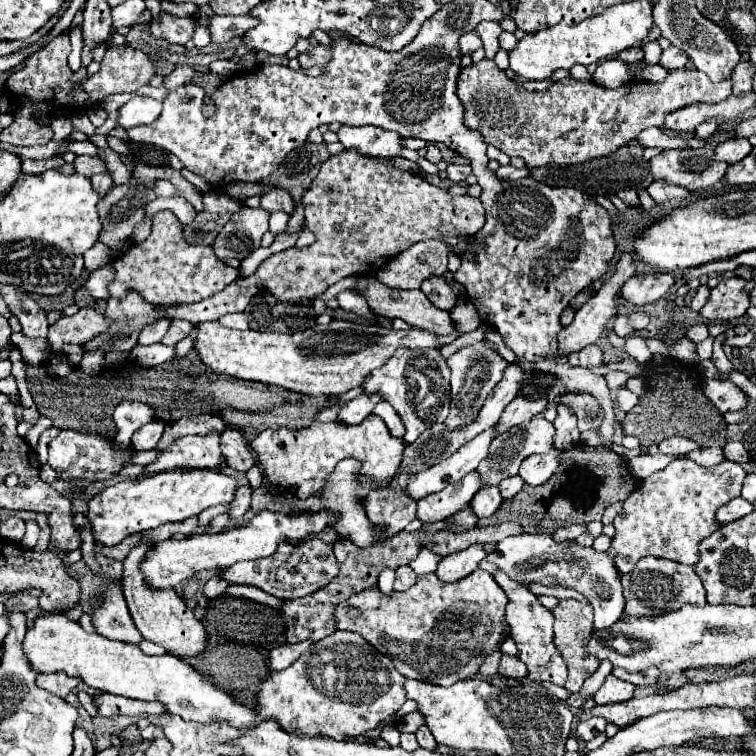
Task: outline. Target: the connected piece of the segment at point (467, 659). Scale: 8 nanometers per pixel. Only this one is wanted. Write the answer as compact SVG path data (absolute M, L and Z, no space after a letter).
M476 569L456 583L444 583L436 573L426 573L404 593L392 591L384 595L376 585L368 587L338 603L334 619L336 629L360 633L370 645L390 657L404 677L448 687L476 675L482 659L500 650L506 603L506 593L484 569Z

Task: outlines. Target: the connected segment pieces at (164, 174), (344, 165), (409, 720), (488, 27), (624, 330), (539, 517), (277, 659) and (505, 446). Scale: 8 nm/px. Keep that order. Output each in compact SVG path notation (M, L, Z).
M136 161L136 169L132 173L132 179L130 183L126 185L114 185L112 191L102 199L98 201L98 215L100 215L100 221L102 221L102 233L100 233L100 241L104 245L118 245L122 239L128 239L132 235L132 229L136 227L136 223L140 223L144 219L144 207L154 199L154 191L152 191L152 183L158 181L158 179L168 179L176 185L178 193L182 193L184 199L188 199L196 211L202 209L202 195L196 193L194 185L188 183L180 171L172 169L172 167L148 167L148 165L142 165Z
M344 149L342 153L332 155L320 167L310 189L304 193L302 205L304 205L304 215L306 215L304 227L312 231L316 237L312 245L302 247L302 249L290 247L286 251L280 251L268 257L250 277L236 279L234 285L228 285L222 293L216 293L214 297L206 301L192 303L192 305L156 305L156 313L168 319L186 319L196 325L204 321L216 321L226 313L244 311L250 299L260 289L270 291L272 295L276 295L278 301L314 299L346 275L374 275L378 269L382 269L382 265L386 265L386 261L390 261L390 257L398 255L400 251L414 245L416 241L436 239L440 235L474 235L484 225L484 205L478 197L472 197L472 195L450 197L446 189L434 187L418 175L398 171L392 167L390 161L374 159L354 149Z
M414 711L414 713L408 713L402 721L400 721L400 725L398 725L398 729L402 731L402 733L414 733L420 725L424 725L426 723L426 717L420 713L420 711Z
M480 23L480 25L476 27L476 33L478 33L478 37L480 37L482 43L484 43L486 57L488 57L488 59L494 59L498 47L500 47L500 45L498 45L498 35L502 33L500 23Z
M618 315L614 321L613 330L619 337L626 337L629 334L631 325L628 323L627 315Z
M582 443L582 445L576 445L576 447L568 449L566 453L562 453L560 471L556 471L544 485L538 485L538 487L524 485L522 491L514 499L506 499L500 505L500 509L492 517L482 519L480 525L500 525L506 521L518 521L518 523L526 525L526 531L530 531L530 533L544 533L544 531L552 533L558 527L568 527L574 523L590 523L590 521L602 519L604 509L608 505L612 505L614 501L624 499L626 493L634 491L636 483L638 481L628 473L628 467L618 453L614 453L608 447L588 447Z
M302 641L302 643L292 643L292 645L280 645L270 651L270 667L274 671L290 667L302 653L306 653L314 641Z
M534 417L534 419L526 421L526 425L516 425L508 433L498 435L490 445L488 457L478 465L478 471L482 475L482 485L492 485L492 483L498 485L504 477L518 473L522 459L526 459L534 453L548 453L554 445L554 433L556 433L556 429L550 421L546 421L544 417Z

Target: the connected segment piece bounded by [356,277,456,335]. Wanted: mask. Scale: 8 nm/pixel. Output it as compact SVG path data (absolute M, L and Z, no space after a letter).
M364 277L358 281L356 289L364 289L366 297L368 297L368 303L370 303L370 309L374 313L380 313L388 319L394 319L394 317L400 317L404 319L408 325L418 325L418 327L426 327L426 329L436 329L438 335L452 335L456 333L456 323L452 321L452 315L450 311L444 311L444 309L438 309L434 303L428 301L428 297L420 291L420 289L410 289L410 291L398 291L398 289L386 289L386 285L378 283L378 281L366 281Z

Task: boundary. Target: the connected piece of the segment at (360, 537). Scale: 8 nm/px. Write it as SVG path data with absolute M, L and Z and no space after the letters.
M347 458L338 463L335 470L328 476L318 499L322 503L322 509L328 511L328 513L334 513L336 515L336 521L332 523L332 529L340 535L340 537L346 537L350 539L354 545L358 547L374 547L374 545L380 545L384 543L388 537L386 537L386 525L376 525L368 519L366 515L366 509L364 509L364 501L360 497L360 489L362 489L361 475L357 473L361 463L353 458Z

